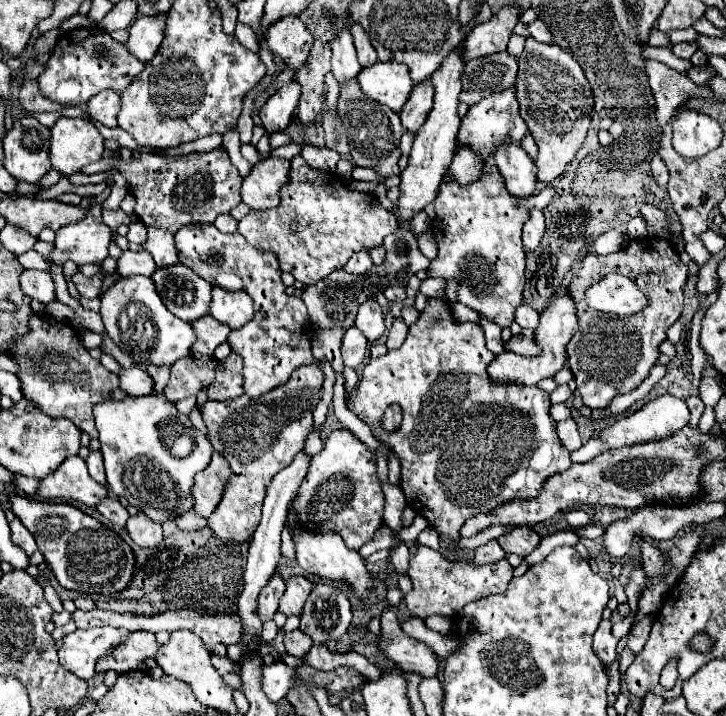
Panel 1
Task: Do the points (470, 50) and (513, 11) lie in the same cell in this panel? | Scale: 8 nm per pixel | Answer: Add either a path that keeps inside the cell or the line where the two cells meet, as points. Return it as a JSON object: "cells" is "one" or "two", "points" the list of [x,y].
{"cells":"one","points":[[493,25]]}

